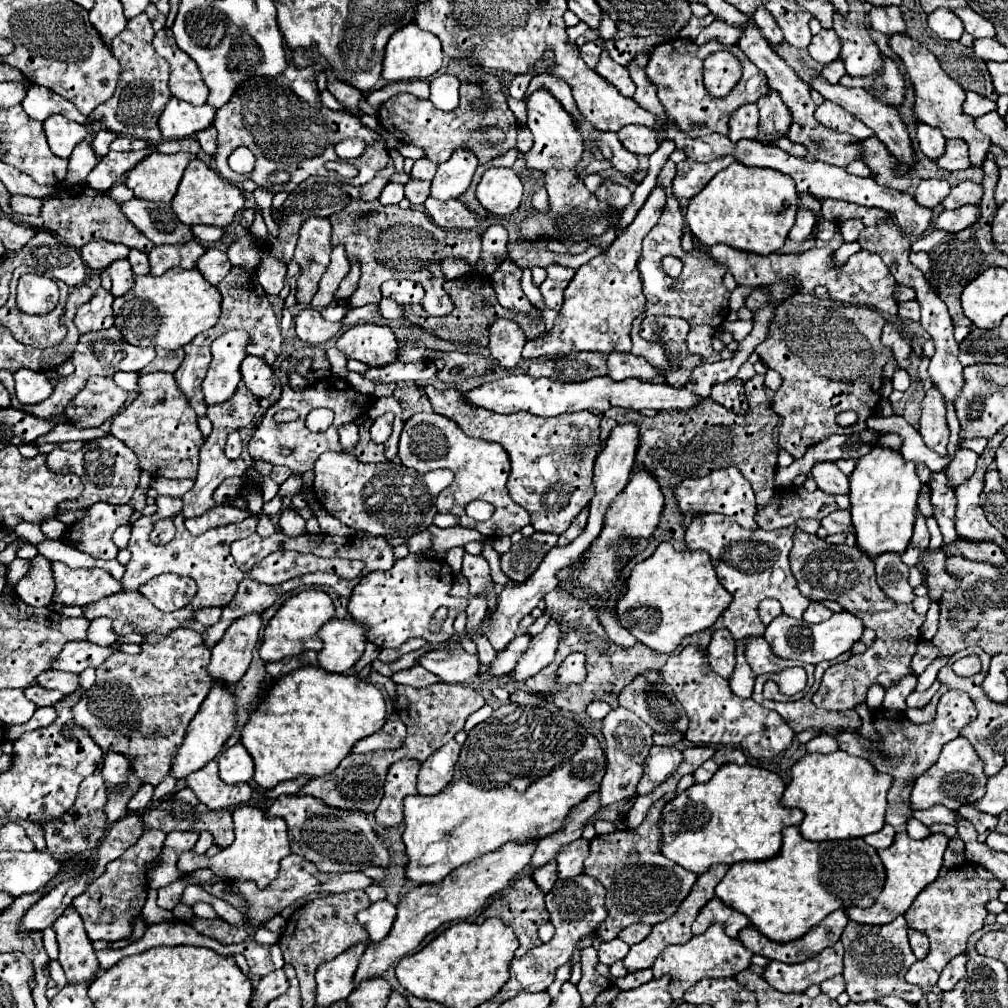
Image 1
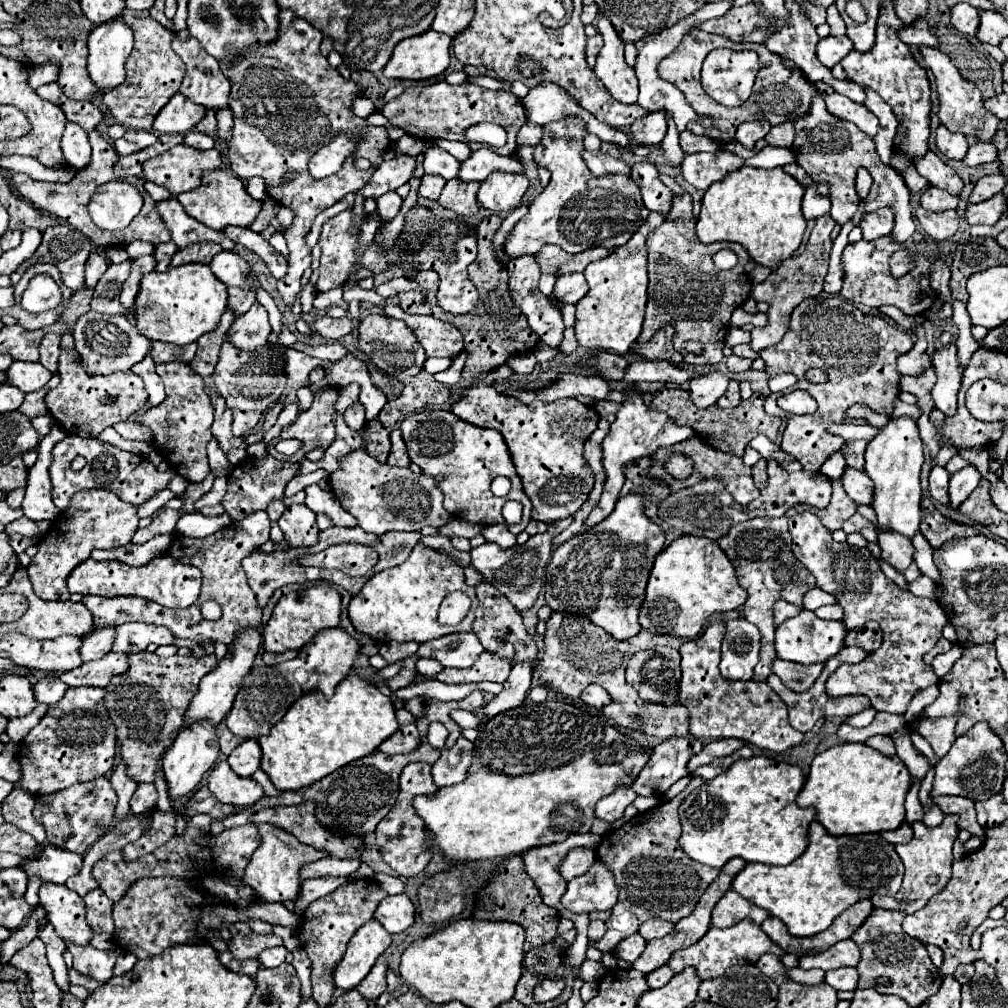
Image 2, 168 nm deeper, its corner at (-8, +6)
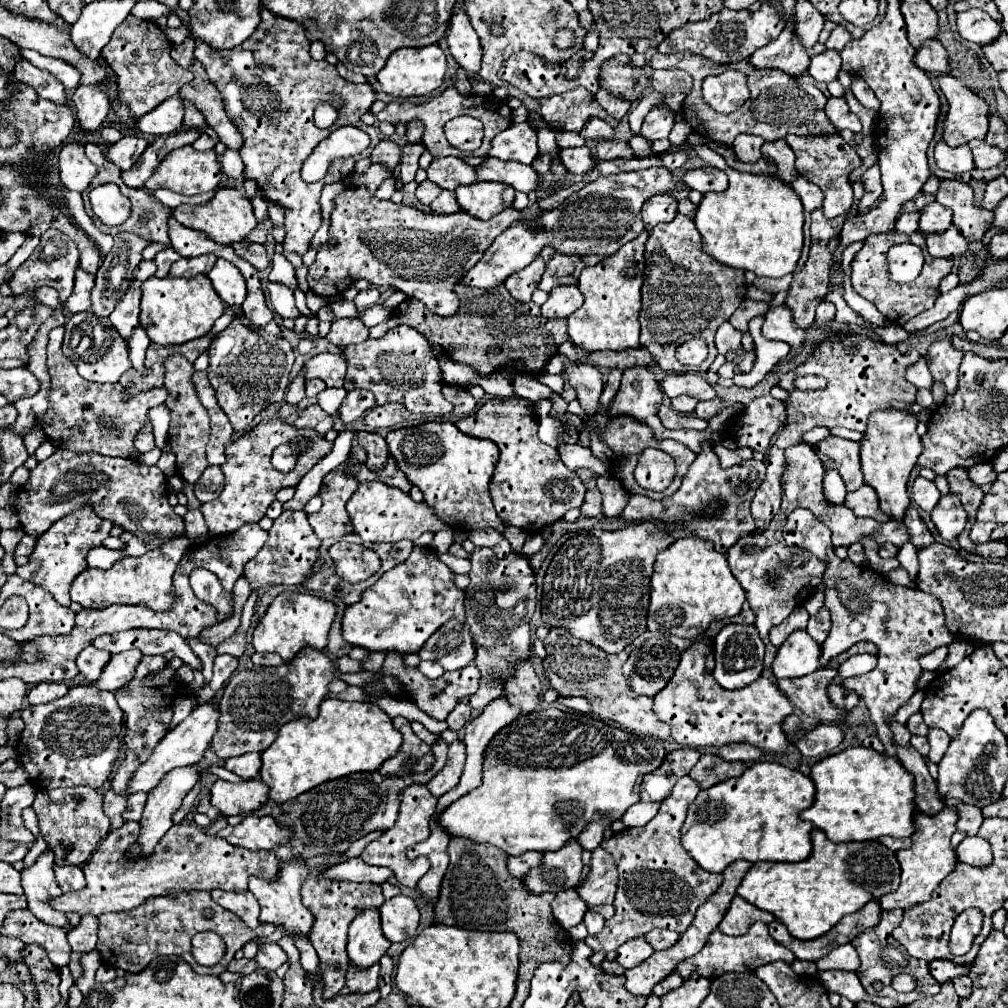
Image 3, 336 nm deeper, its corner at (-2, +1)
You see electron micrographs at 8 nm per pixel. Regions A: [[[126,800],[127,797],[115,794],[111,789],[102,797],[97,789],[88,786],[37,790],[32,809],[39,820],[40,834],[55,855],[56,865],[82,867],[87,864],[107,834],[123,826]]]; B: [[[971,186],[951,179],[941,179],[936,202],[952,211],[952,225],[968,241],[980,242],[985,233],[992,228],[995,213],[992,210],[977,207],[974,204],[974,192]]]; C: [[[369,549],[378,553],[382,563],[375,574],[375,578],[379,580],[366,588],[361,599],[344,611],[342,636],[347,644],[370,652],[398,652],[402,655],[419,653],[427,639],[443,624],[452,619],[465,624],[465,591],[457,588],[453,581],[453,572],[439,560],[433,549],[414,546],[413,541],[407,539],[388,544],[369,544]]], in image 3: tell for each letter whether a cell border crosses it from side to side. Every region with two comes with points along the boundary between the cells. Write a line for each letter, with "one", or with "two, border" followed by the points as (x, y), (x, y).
A: two, border (103, 796), (101, 806), (103, 813), (109, 821), (110, 830)
B: one
C: two, border (414, 546), (401, 563), (388, 569), (380, 578)

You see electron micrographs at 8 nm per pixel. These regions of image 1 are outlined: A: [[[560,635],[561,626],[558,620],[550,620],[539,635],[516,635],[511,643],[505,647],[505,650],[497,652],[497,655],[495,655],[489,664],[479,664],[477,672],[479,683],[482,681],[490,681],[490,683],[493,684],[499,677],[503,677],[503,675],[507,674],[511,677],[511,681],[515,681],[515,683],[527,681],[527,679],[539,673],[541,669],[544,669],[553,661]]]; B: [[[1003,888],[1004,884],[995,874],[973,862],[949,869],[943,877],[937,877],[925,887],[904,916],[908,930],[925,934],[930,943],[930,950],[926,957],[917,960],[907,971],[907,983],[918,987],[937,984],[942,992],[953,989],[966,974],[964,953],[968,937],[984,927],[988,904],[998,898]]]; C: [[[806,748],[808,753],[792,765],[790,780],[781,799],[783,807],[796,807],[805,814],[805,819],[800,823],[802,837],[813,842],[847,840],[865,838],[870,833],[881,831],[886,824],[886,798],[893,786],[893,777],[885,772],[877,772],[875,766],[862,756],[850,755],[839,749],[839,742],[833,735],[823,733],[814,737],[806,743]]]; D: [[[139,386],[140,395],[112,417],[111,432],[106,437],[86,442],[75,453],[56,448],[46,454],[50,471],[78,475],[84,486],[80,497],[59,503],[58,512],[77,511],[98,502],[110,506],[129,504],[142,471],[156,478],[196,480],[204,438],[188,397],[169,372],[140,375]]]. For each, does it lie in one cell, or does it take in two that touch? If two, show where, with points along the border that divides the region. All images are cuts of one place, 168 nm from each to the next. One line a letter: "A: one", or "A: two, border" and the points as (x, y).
A: two, border (531, 636), (524, 652), (514, 667), (507, 673)
B: two, border (963, 954), (957, 954), (943, 968), (938, 975), (936, 983)
C: two, border (838, 750), (823, 752), (808, 753)
D: two, border (110, 434), (112, 433), (119, 438), (134, 452), (138, 466), (142, 470)

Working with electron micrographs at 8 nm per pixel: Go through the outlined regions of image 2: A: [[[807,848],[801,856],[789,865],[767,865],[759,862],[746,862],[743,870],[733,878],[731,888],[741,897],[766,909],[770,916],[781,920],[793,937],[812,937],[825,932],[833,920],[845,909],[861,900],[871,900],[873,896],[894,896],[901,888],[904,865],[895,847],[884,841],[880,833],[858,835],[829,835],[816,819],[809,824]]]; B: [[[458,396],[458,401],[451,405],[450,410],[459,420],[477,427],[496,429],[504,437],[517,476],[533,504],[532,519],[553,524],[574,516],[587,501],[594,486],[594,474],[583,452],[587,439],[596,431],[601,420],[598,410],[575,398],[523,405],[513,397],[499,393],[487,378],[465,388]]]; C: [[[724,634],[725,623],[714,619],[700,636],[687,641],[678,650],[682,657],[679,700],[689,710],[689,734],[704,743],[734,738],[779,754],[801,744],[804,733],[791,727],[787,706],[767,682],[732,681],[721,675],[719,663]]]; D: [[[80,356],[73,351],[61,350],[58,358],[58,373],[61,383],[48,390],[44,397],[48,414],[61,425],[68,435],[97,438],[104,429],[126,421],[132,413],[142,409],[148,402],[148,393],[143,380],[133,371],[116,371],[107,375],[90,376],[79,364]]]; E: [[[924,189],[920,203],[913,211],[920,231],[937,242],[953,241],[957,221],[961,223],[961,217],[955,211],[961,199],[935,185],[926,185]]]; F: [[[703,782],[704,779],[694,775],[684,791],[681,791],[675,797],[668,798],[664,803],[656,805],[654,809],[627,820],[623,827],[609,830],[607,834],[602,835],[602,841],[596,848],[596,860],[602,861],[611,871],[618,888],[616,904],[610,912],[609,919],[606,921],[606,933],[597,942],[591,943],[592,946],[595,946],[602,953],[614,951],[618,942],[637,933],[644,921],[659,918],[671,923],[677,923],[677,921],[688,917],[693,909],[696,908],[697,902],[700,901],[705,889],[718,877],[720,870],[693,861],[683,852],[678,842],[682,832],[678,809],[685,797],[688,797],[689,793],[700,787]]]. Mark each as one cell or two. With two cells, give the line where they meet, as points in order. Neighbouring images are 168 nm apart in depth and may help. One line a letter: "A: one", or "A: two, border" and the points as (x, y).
A: one
B: one
C: one
D: one
E: two, border (919, 204), (930, 211), (954, 210)
F: one

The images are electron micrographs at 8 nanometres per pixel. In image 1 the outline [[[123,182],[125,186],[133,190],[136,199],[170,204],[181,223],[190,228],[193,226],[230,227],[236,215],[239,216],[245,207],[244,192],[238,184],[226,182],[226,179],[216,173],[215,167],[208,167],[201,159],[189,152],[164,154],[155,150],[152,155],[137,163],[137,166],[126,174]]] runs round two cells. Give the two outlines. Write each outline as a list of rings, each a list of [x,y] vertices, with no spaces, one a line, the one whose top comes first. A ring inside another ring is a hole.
[[[155,150],[152,155],[137,163],[126,174],[123,182],[133,190],[136,199],[170,204],[185,168],[195,158],[189,152],[164,154]]]
[[[195,158],[188,163],[183,172],[177,192],[170,202],[173,212],[185,226],[230,227],[245,207],[245,196],[238,184],[226,182],[220,177],[215,167],[208,167],[201,159]]]

